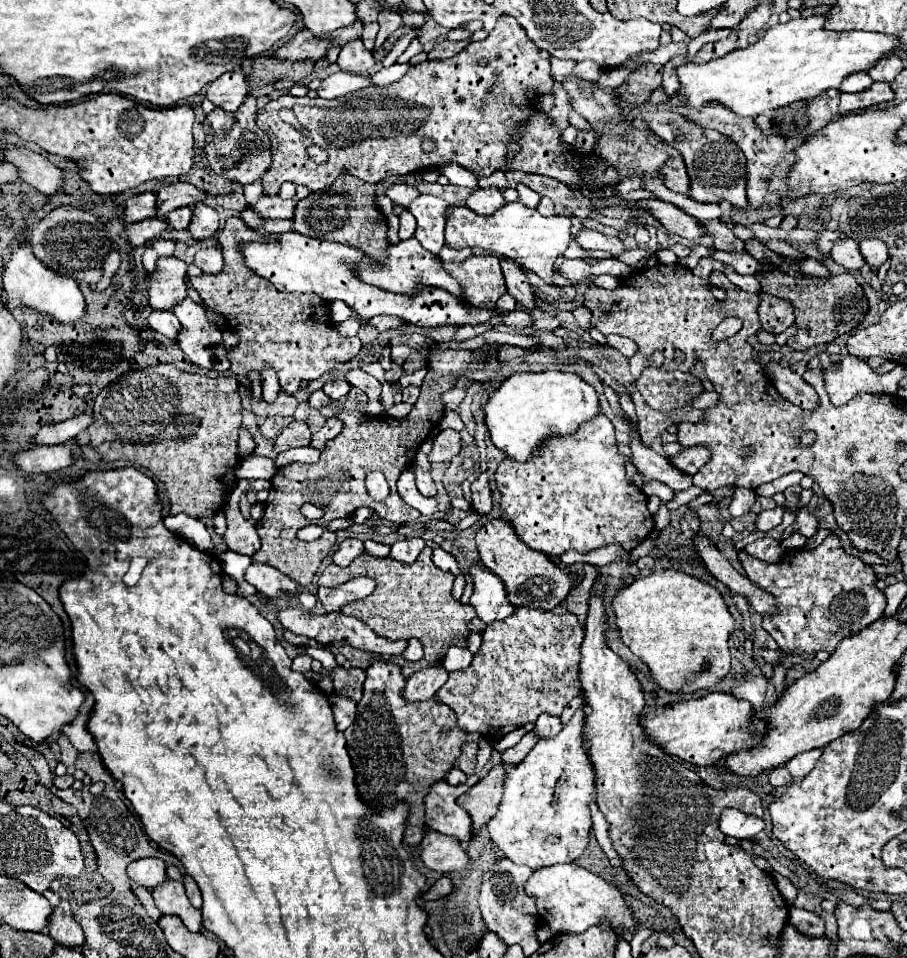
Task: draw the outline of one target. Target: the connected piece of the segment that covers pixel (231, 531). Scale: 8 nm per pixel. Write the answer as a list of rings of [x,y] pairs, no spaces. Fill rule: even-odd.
[[[263,479],[239,480],[224,507],[227,521],[224,541],[230,551],[244,553],[244,555],[254,555],[260,549],[260,537],[258,537],[256,525],[252,521],[244,519],[239,509],[240,496],[252,487],[256,488],[256,491],[269,490],[271,482]]]

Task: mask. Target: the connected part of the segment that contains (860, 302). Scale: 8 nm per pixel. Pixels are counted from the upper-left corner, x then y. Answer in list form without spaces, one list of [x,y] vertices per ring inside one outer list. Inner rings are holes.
[[[760,265],[756,271],[756,279],[762,285],[764,293],[788,299],[794,307],[796,313],[796,325],[798,333],[788,339],[788,347],[794,351],[808,351],[818,345],[828,345],[832,343],[838,335],[848,333],[856,329],[866,313],[868,313],[868,299],[864,295],[864,289],[856,283],[852,273],[842,273],[842,275],[830,275],[830,277],[794,277],[784,273],[778,267],[768,267]]]

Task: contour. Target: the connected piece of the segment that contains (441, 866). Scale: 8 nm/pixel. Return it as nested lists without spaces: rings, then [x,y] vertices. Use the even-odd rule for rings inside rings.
[[[428,829],[426,839],[420,843],[420,857],[428,869],[440,871],[440,873],[452,873],[462,871],[468,863],[468,851],[462,847],[462,843],[456,837],[438,833],[434,829]]]

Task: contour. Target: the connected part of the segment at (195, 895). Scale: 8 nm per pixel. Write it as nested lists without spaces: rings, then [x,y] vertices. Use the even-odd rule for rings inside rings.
[[[184,875],[184,887],[186,887],[186,895],[188,895],[190,903],[192,903],[196,909],[200,909],[200,907],[202,907],[202,897],[200,897],[200,889],[198,889],[198,885],[194,883],[194,879],[190,879],[188,875]]]

